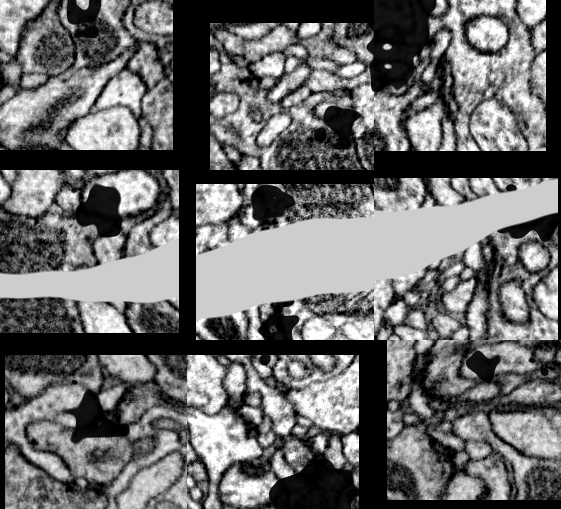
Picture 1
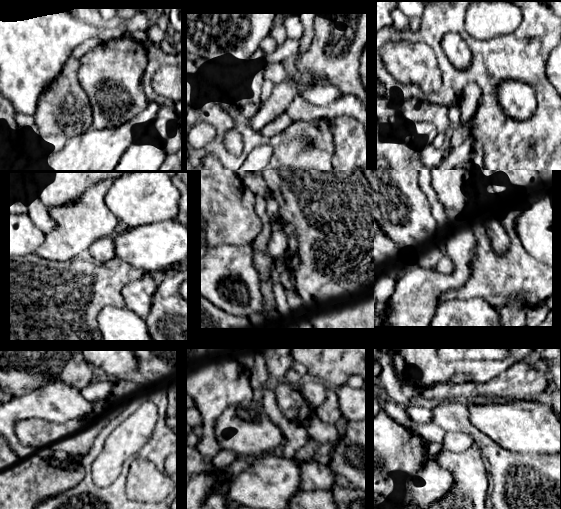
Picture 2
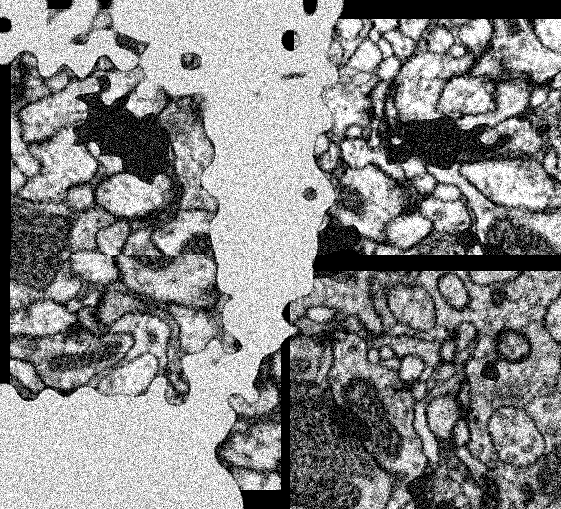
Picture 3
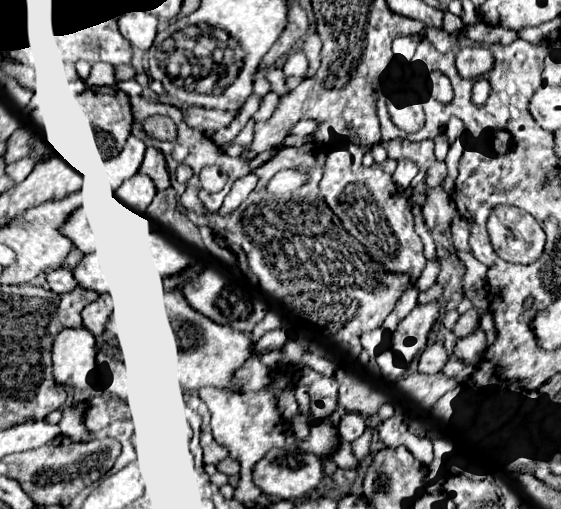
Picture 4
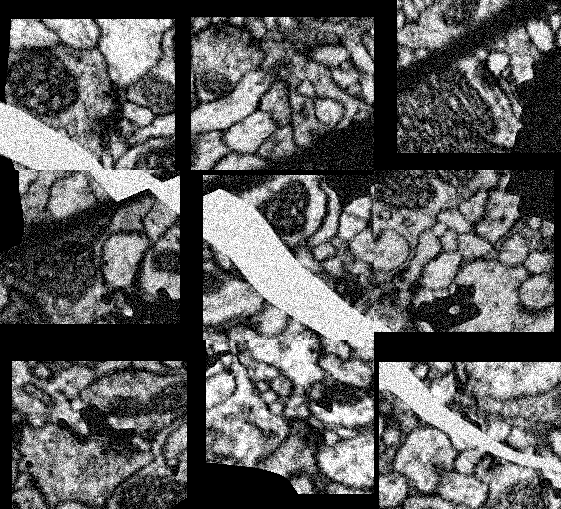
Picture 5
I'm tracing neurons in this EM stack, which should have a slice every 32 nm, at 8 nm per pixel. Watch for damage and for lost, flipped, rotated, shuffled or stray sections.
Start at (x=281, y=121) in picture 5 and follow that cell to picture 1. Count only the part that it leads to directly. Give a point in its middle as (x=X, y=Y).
(x=147, y=62)

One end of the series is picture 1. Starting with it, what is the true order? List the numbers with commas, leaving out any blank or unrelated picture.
1, 2, 3, 4, 5

